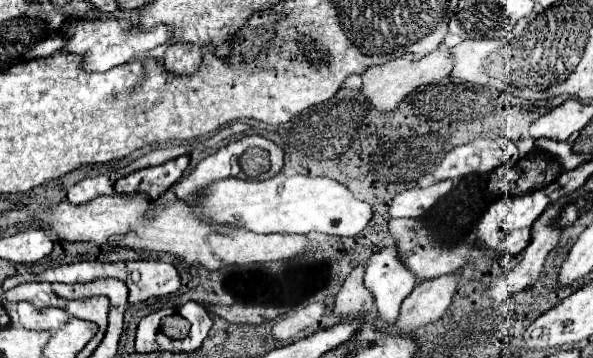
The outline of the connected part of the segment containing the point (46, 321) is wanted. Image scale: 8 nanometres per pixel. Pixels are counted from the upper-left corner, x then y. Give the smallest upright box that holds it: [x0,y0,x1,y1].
[18,301,68,331]

